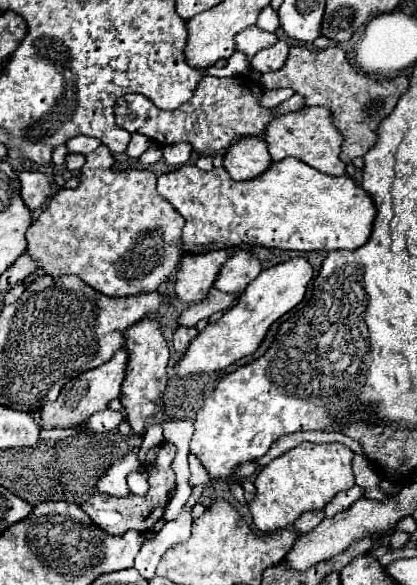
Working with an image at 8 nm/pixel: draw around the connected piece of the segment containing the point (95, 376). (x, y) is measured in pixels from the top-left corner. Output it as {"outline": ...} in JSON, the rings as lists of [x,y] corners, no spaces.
{"outline":[[[121,348],[117,354],[113,354],[113,358],[109,362],[105,362],[105,364],[101,364],[89,372],[83,372],[81,376],[77,376],[69,384],[65,384],[59,398],[51,404],[45,404],[45,408],[41,410],[43,428],[45,430],[75,428],[75,426],[83,424],[87,418],[91,418],[91,414],[105,410],[113,398],[119,398],[121,384],[125,378],[125,364],[127,364],[127,352]]]}

